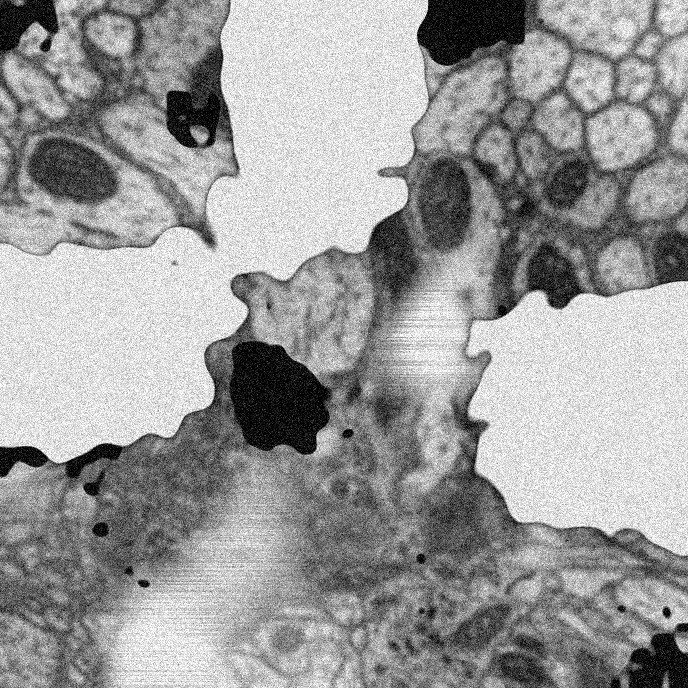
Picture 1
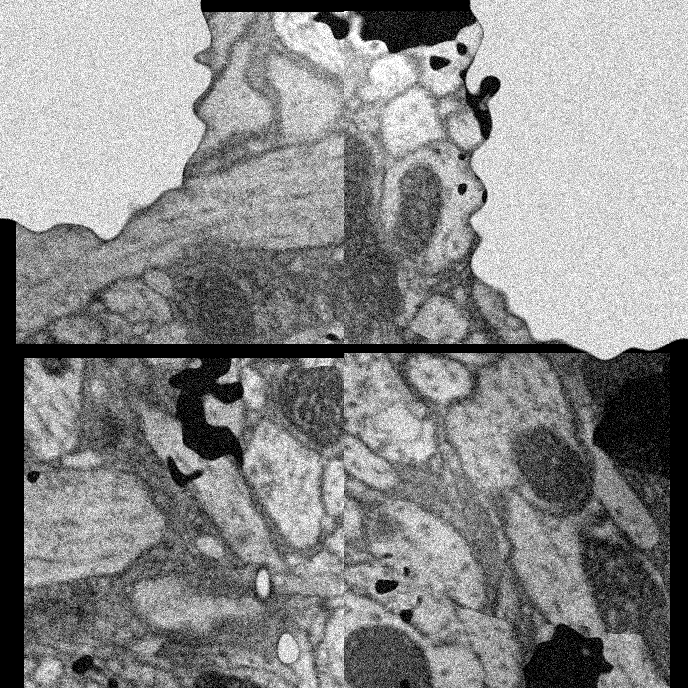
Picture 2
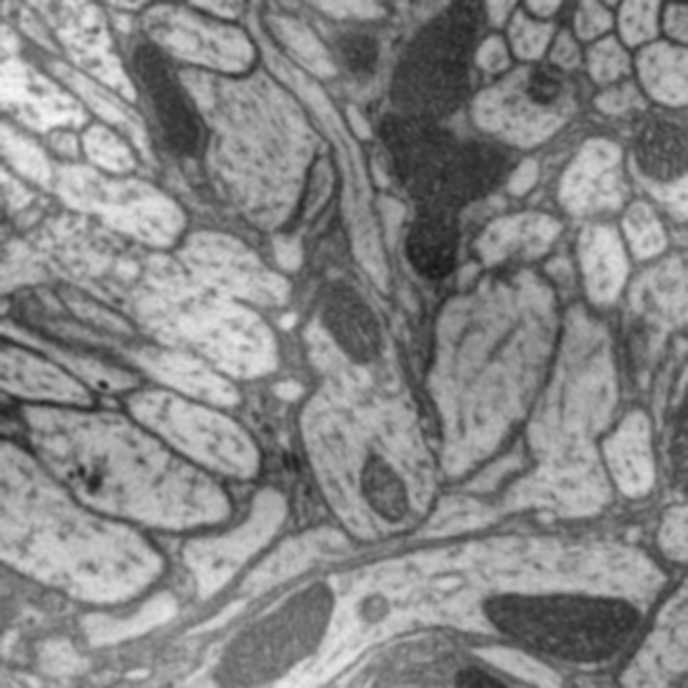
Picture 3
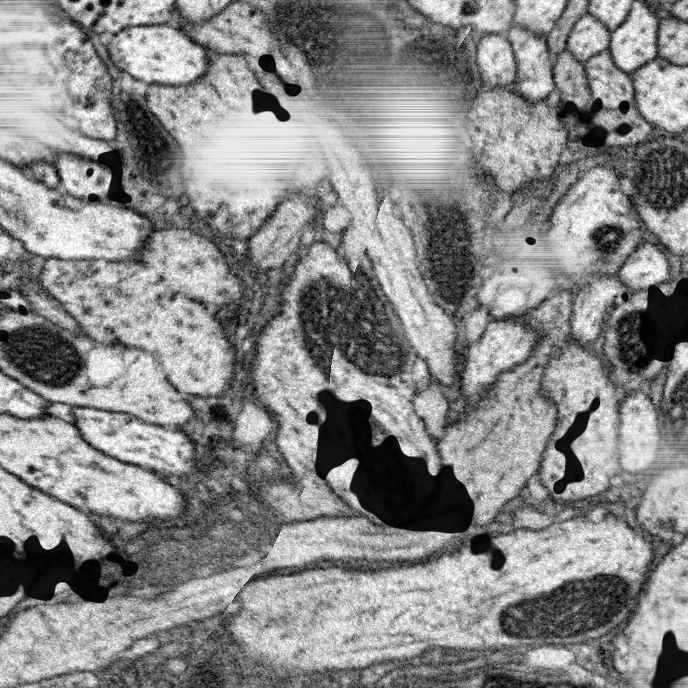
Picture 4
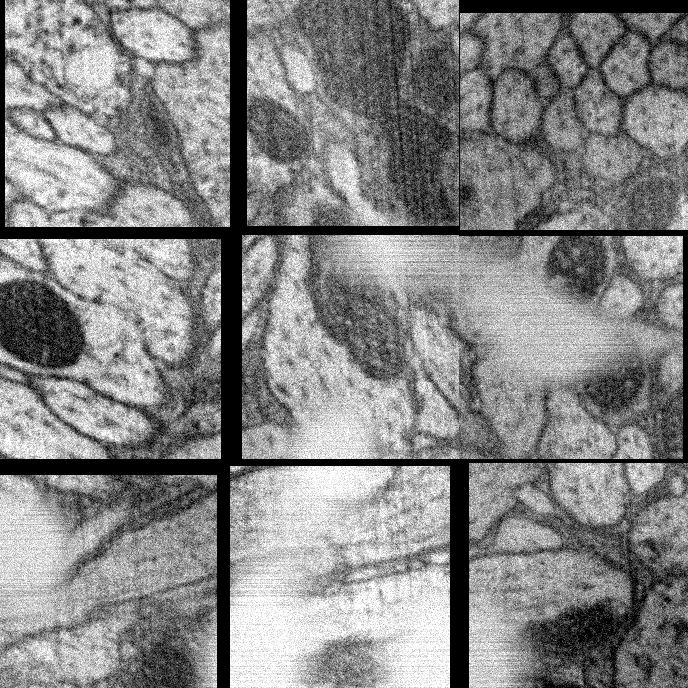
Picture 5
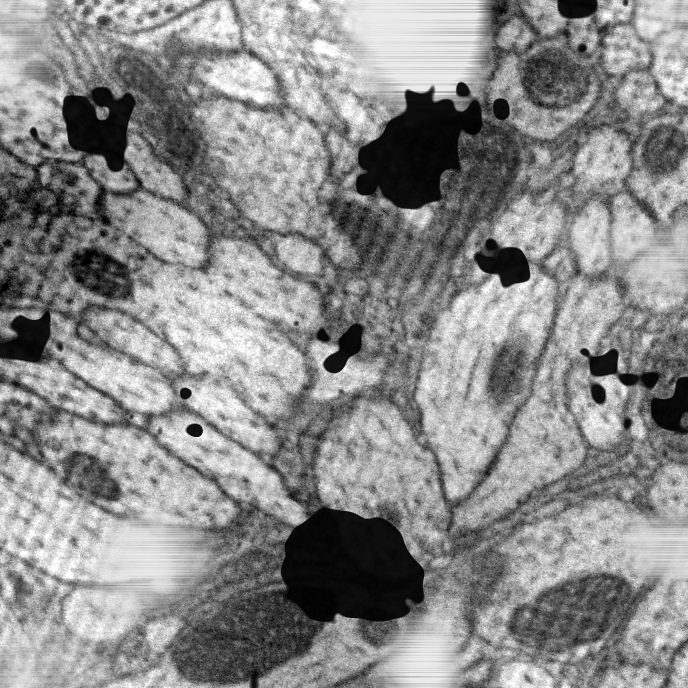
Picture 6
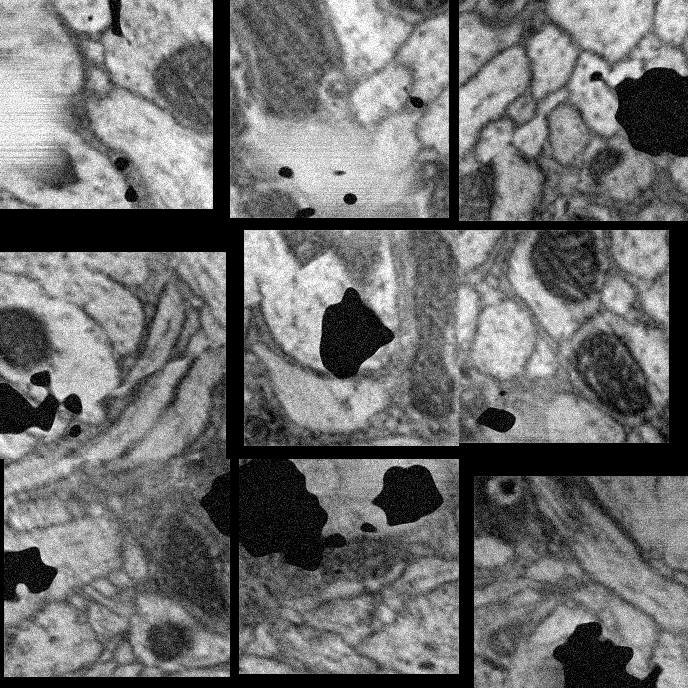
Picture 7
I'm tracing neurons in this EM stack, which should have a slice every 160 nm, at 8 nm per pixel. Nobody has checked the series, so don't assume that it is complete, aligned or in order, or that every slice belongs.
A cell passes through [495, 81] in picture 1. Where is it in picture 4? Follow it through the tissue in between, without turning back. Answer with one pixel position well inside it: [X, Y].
[589, 36]

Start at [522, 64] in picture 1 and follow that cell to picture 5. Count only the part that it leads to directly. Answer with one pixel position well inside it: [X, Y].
[596, 28]

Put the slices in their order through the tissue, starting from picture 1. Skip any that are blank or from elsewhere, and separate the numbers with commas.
1, 7, 2, 5, 4, 3, 6

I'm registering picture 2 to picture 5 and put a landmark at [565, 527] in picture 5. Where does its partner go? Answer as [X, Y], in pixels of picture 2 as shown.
[254, 540]

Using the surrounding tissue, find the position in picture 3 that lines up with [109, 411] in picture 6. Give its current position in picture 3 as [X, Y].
[122, 410]

